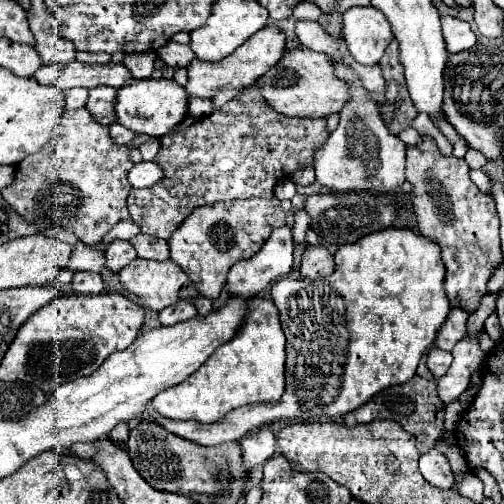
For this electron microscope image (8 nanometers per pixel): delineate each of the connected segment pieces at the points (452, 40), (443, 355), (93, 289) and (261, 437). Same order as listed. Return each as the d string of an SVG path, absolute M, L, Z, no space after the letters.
M443 16L441 18L441 28L443 28L447 52L451 52L451 54L457 54L457 52L463 52L467 48L473 48L475 42L477 42L477 36L471 30L471 26L467 22L459 20L459 18Z
M433 348L429 354L427 354L427 366L431 370L431 374L439 380L441 376L445 376L445 372L449 370L451 366L451 352L445 352L445 350L439 350L439 348Z
M75 272L71 288L75 294L101 294L103 278L97 272Z
M259 428L255 434L249 434L241 440L241 448L247 468L253 470L275 454L275 434L271 428Z

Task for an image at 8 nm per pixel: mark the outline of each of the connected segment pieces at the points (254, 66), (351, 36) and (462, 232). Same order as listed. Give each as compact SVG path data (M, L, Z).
M265 26L261 32L255 32L243 46L239 46L233 54L225 56L219 62L203 62L193 58L187 66L189 82L185 86L189 96L201 96L201 98L213 98L221 88L229 90L243 90L249 84L253 84L261 74L265 74L271 66L279 62L279 58L285 52L285 32L277 26Z
M353 6L343 14L343 24L343 36L351 56L365 66L377 64L393 40L385 14L373 6Z
M429 134L419 136L419 146L407 144L405 164L405 178L413 186L411 204L417 214L419 232L441 246L447 268L445 290L451 306L461 306L471 314L479 308L479 302L487 292L487 282L503 258L495 200L471 182L469 166L463 158L443 156Z

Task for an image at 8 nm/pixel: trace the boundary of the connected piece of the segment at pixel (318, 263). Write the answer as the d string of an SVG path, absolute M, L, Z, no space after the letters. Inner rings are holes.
M309 246L301 258L301 278L321 278L335 272L333 256L323 246Z

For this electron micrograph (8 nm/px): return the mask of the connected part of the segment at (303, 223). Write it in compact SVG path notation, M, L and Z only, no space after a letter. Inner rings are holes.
M303 208L295 210L295 222L293 222L293 226L291 226L291 234L293 234L295 246L307 246L307 244L309 244L309 242L305 240L305 234L307 234L309 228L311 228L311 218L309 218L309 214L307 214Z

